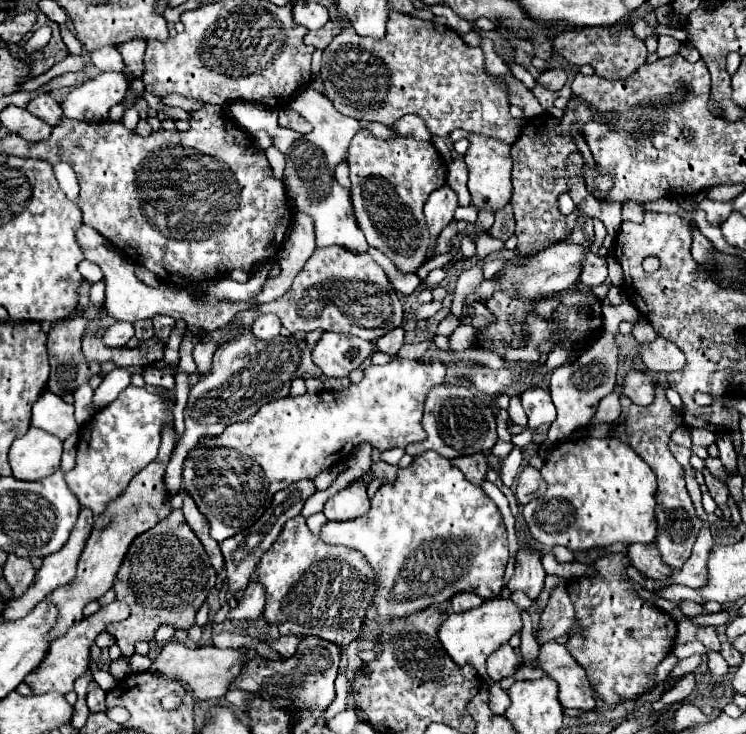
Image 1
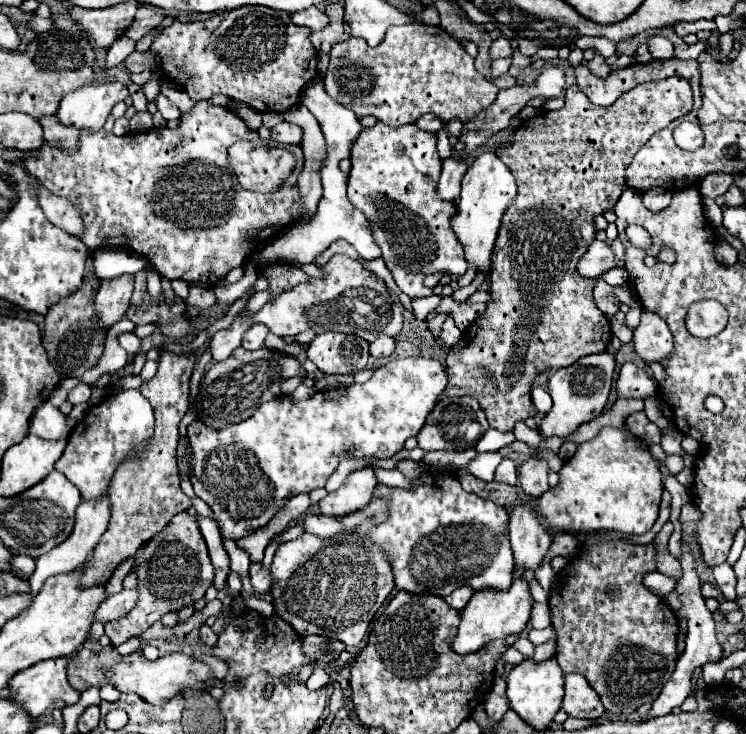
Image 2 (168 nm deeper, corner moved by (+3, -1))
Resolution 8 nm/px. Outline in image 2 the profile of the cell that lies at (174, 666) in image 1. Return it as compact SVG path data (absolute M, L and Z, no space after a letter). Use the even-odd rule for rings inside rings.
M114 645L104 647L100 653L92 653L90 649L82 647L82 649L78 649L78 653L72 657L72 661L68 665L68 683L78 691L84 691L90 685L102 687L106 683L112 683L118 691L138 693L152 705L164 705L170 701L172 695L178 695L188 689L208 691L212 687L212 683L210 683L212 679L214 679L214 673L204 661L192 659L192 655L186 655L182 651L174 651L174 653L158 657L156 661L148 661L138 651L122 657L122 655L118 655Z

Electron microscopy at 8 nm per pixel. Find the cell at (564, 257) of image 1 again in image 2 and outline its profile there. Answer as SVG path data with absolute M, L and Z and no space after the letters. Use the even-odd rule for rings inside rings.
M594 239L586 251L584 257L580 257L578 265L576 265L576 271L582 275L582 277L588 277L588 279L596 279L600 277L602 273L606 273L608 269L614 267L614 253L610 249L610 245Z

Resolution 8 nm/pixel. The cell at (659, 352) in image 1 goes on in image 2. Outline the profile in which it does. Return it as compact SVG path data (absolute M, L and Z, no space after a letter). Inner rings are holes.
M642 311L640 327L634 329L634 347L644 363L662 363L674 351L674 341L668 325L654 313Z

